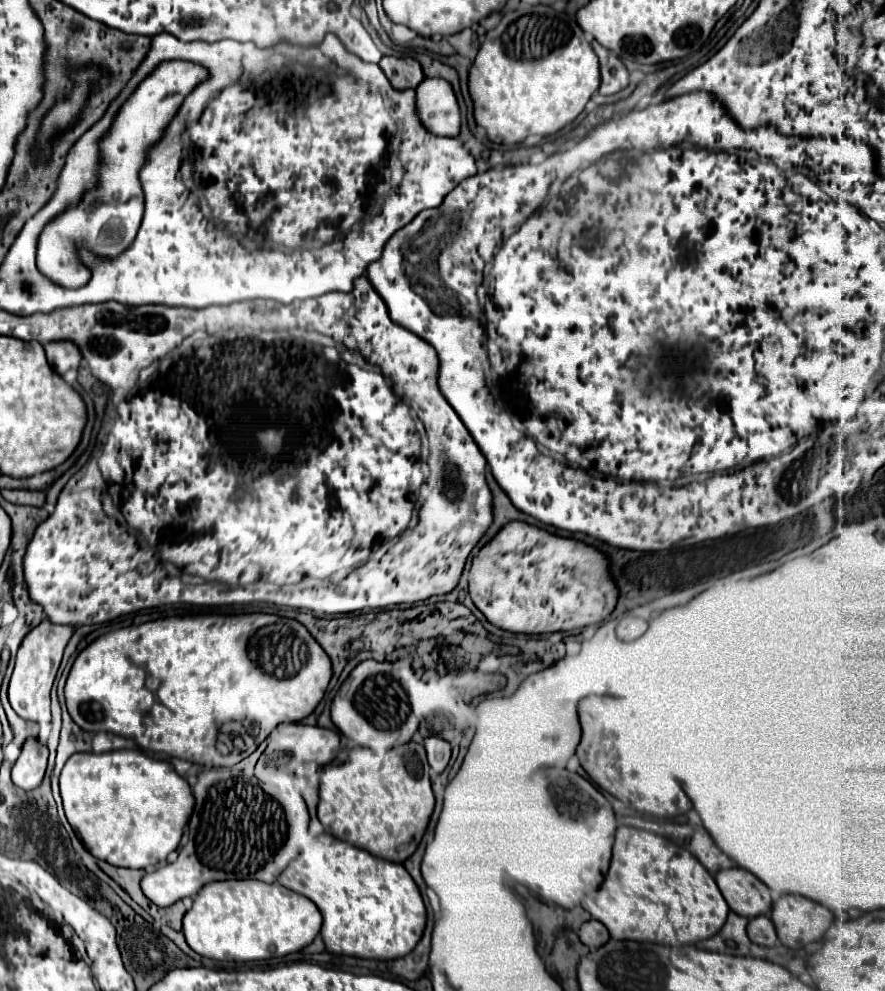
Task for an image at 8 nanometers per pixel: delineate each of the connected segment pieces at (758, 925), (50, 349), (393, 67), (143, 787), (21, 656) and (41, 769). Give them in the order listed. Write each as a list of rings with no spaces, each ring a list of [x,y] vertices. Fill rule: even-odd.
[[[761,915],[761,917],[755,917],[749,921],[747,925],[747,935],[753,943],[757,945],[765,945],[765,947],[773,947],[777,943],[777,933],[775,933],[775,927],[771,923],[769,917]]]
[[[47,343],[45,345],[49,365],[59,373],[65,375],[69,369],[79,369],[81,353],[73,343]]]
[[[383,57],[379,61],[379,67],[397,89],[415,89],[425,79],[419,61],[413,57]]]
[[[137,749],[75,753],[61,771],[59,787],[61,781],[67,783],[69,791],[63,793],[63,807],[73,831],[93,857],[115,867],[145,869],[147,865],[163,863],[177,849],[183,827],[193,811],[191,787],[175,773],[171,763],[151,759]],[[133,809],[139,809],[139,817],[129,819]]]
[[[43,619],[27,637],[25,643],[21,643],[17,659],[15,659],[15,669],[11,675],[9,683],[9,703],[15,709],[15,713],[21,719],[35,721],[39,725],[51,723],[51,707],[49,707],[49,693],[57,675],[57,669],[61,665],[63,649],[69,643],[73,633],[73,627],[57,627]]]
[[[27,739],[17,763],[13,765],[11,781],[23,791],[37,789],[47,769],[47,755],[49,751],[45,745],[41,745],[37,739]]]

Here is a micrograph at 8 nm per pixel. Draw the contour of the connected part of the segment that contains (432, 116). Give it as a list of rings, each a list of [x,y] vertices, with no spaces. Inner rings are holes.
[[[427,77],[417,89],[417,113],[433,135],[459,137],[461,109],[453,87],[441,77]]]

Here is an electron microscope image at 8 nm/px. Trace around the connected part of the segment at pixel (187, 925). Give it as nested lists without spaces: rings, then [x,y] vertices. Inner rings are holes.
[[[215,881],[197,893],[193,907],[185,913],[183,935],[195,953],[217,961],[283,957],[307,947],[315,935],[321,935],[321,911],[311,899],[279,883]]]

